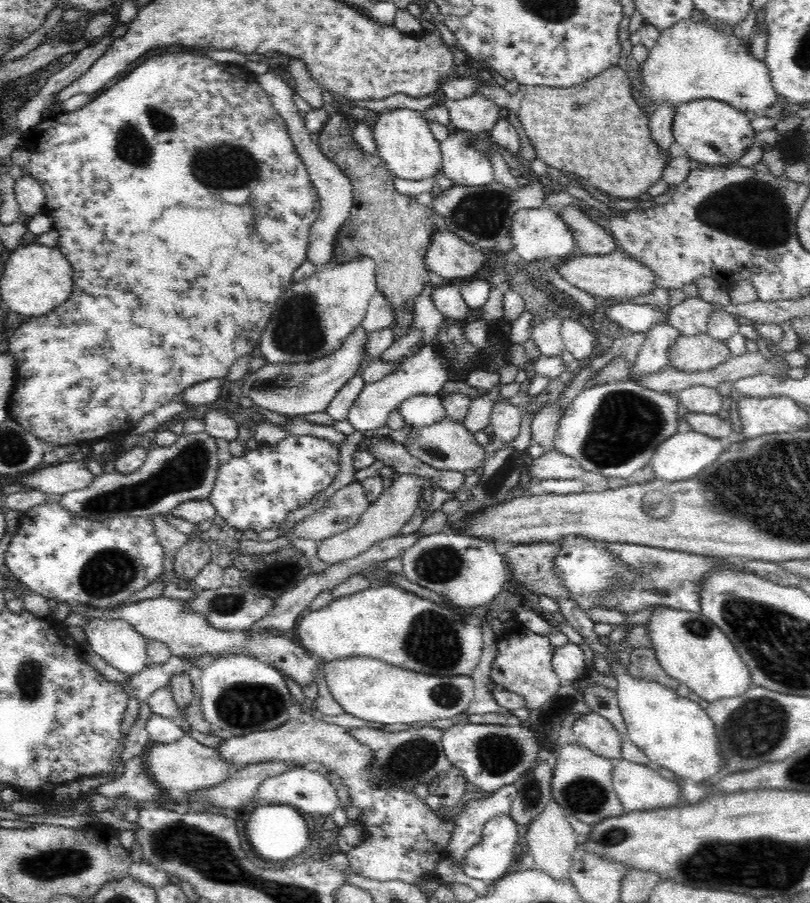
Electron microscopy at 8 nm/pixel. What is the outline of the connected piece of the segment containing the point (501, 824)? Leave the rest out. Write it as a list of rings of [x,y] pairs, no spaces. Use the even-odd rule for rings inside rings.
[[[509,814],[488,819],[483,826],[482,844],[466,852],[466,858],[458,866],[470,878],[485,881],[492,886],[509,873],[518,842],[516,821]]]

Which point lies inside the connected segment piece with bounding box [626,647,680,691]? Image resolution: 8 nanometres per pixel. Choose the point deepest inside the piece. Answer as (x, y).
(644, 664)

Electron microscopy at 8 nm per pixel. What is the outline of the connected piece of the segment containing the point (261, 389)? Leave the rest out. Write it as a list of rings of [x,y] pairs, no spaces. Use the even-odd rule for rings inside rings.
[[[358,326],[336,352],[324,358],[301,364],[266,363],[242,380],[242,396],[251,399],[257,407],[288,417],[302,418],[306,414],[324,413],[330,402],[333,402],[334,396],[346,386],[350,378],[356,376],[366,355],[367,336],[363,327]]]

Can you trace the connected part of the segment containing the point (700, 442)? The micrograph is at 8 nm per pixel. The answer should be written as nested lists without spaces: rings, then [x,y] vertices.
[[[694,431],[668,438],[656,448],[650,460],[655,478],[669,483],[694,478],[720,458],[725,451],[721,443]]]

